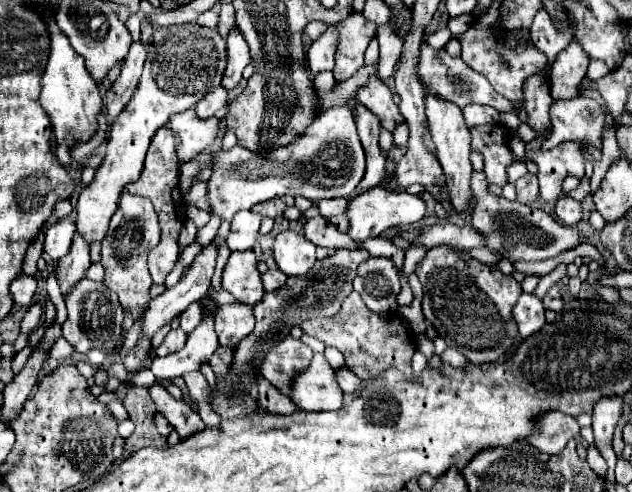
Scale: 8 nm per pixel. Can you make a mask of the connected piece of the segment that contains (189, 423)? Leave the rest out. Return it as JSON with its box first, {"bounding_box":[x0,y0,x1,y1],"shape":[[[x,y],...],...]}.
{"bounding_box":[148,383,206,437],"shape":[[[154,383],[152,387],[148,387],[148,393],[150,393],[152,401],[156,403],[156,411],[162,413],[174,425],[174,429],[180,433],[180,437],[188,437],[206,427],[202,423],[202,419],[198,417],[198,413],[194,413],[184,401],[174,399],[166,391],[166,387],[162,387],[160,383]]]}

